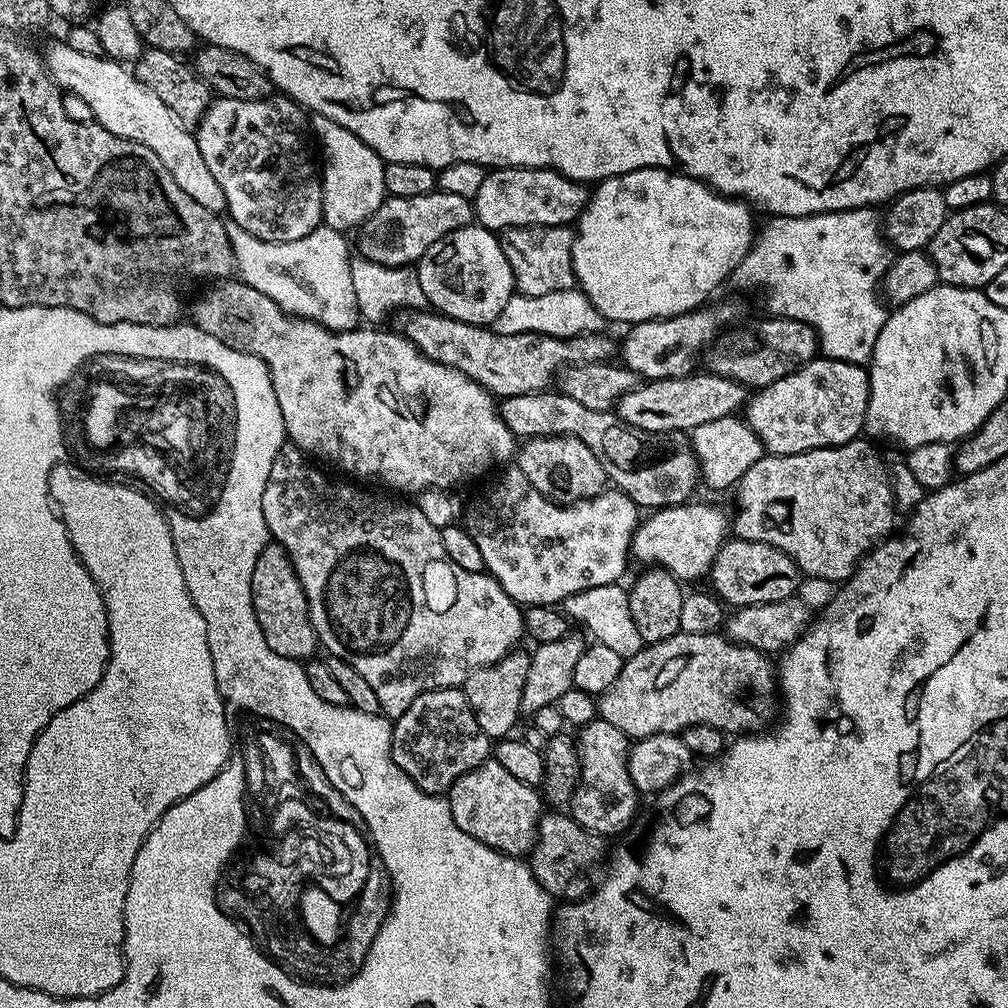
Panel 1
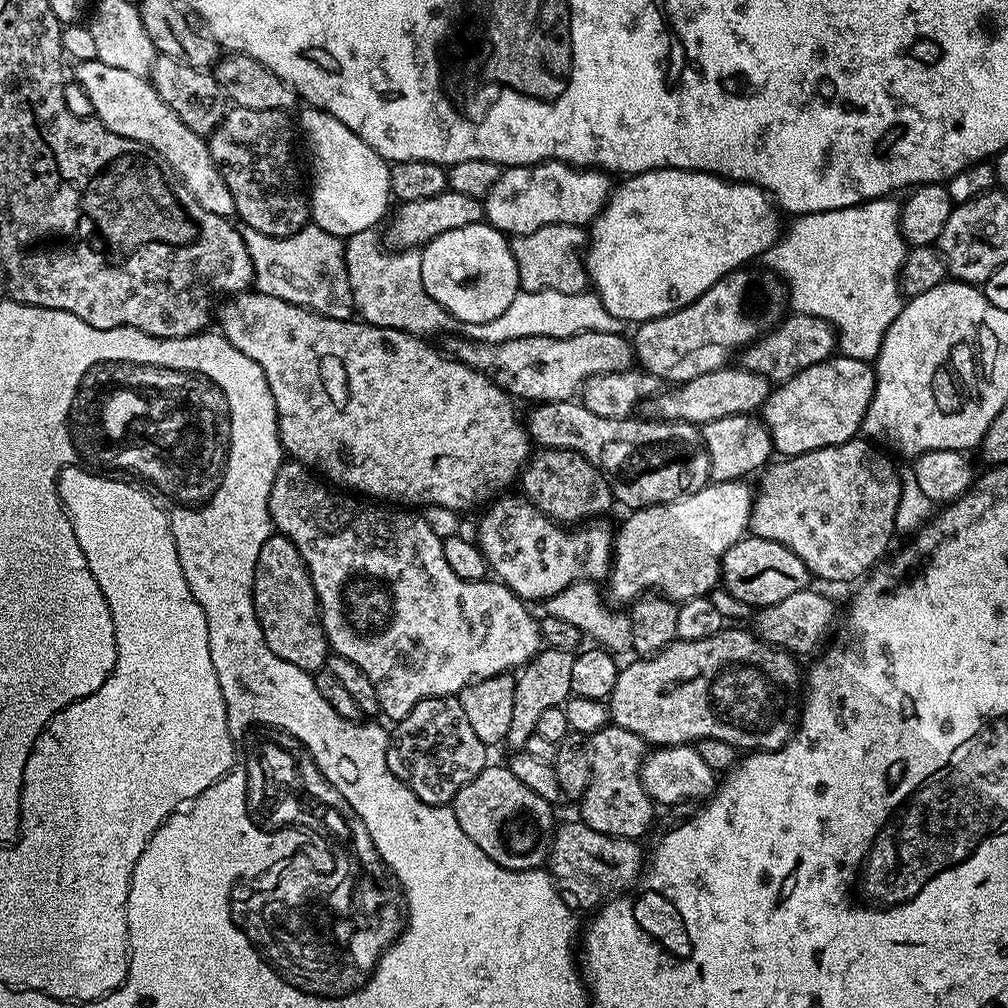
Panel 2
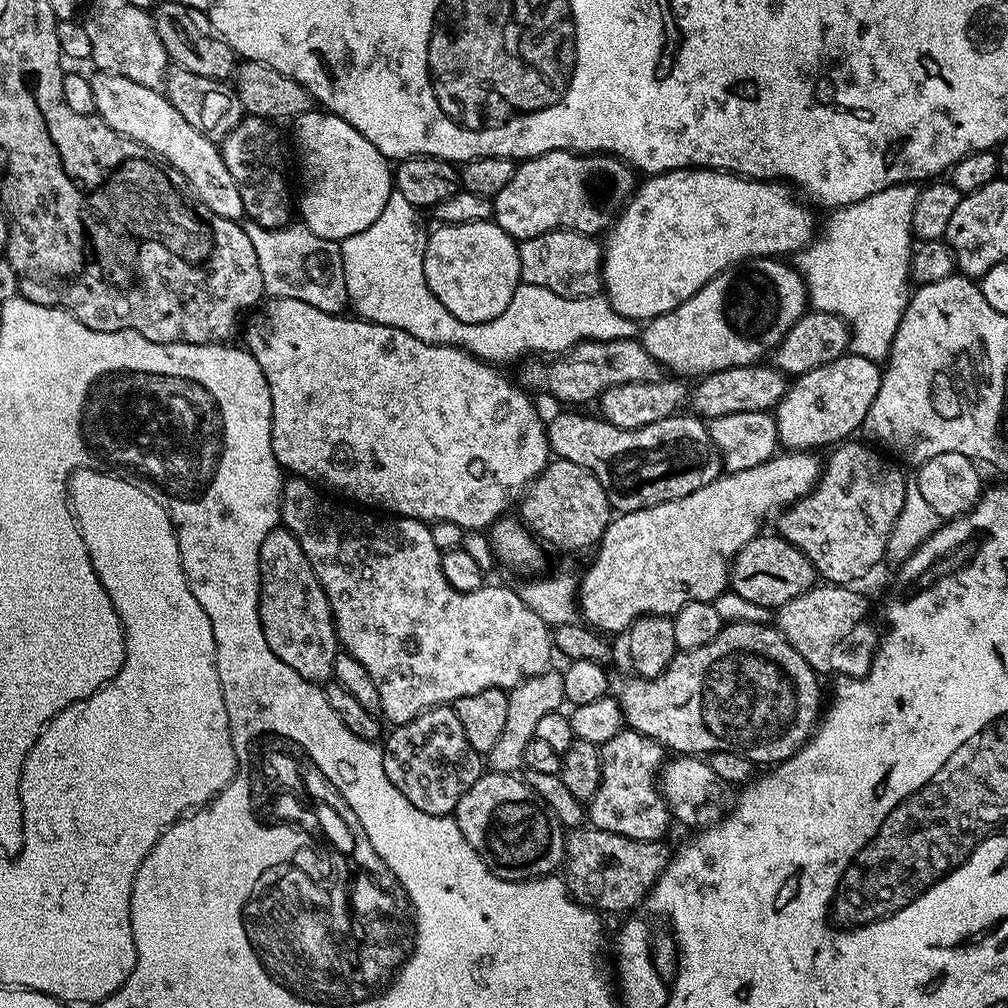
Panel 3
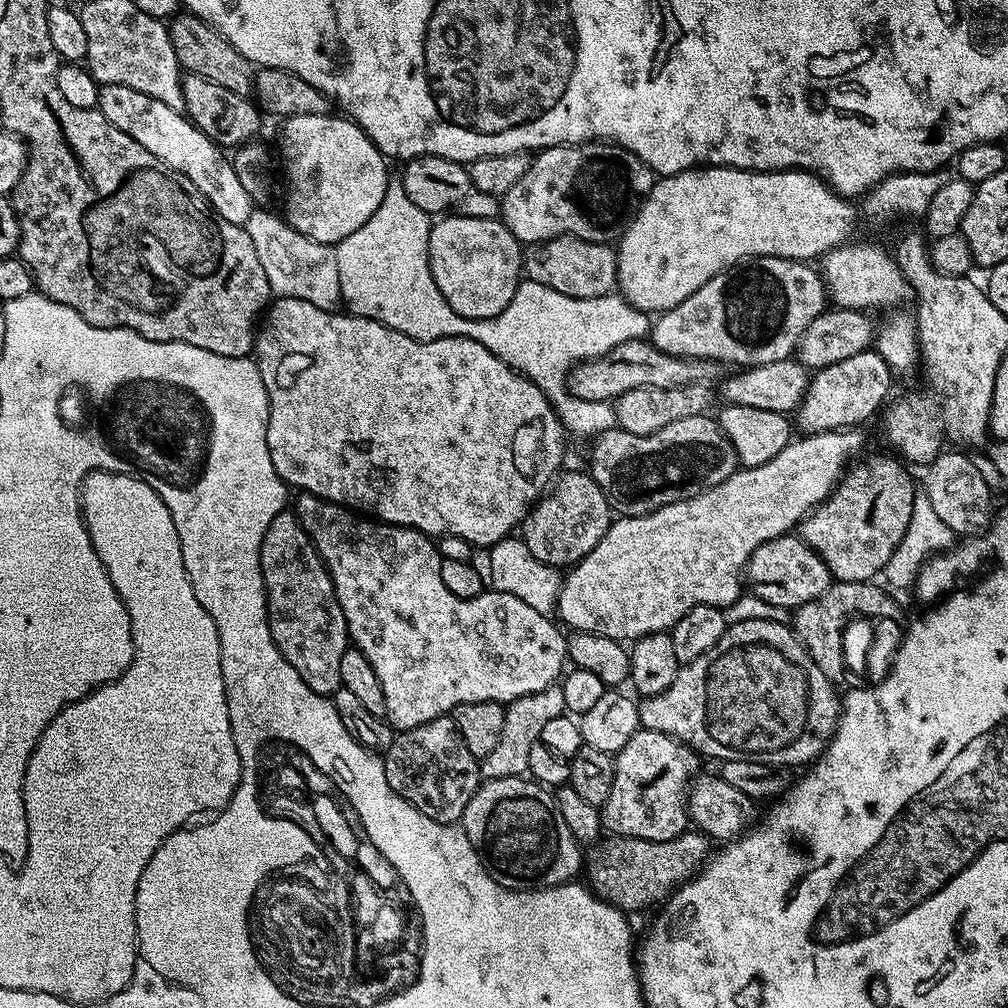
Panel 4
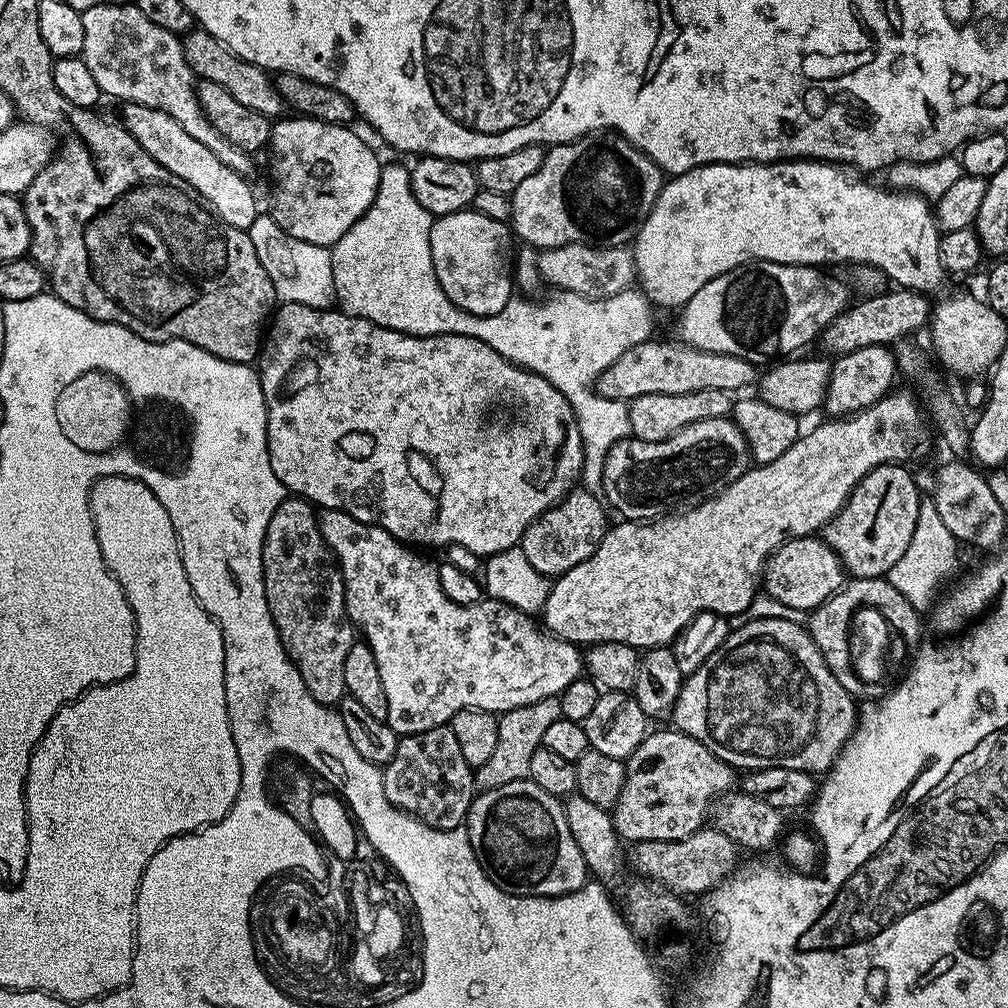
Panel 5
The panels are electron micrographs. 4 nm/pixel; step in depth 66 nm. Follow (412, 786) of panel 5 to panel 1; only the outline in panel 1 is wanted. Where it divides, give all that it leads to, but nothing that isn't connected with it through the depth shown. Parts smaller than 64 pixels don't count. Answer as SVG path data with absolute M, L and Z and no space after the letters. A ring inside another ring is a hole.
M460 688L424 691L393 723L391 757L424 793L447 793L462 774L484 764L491 752L491 737L479 726L477 716Z

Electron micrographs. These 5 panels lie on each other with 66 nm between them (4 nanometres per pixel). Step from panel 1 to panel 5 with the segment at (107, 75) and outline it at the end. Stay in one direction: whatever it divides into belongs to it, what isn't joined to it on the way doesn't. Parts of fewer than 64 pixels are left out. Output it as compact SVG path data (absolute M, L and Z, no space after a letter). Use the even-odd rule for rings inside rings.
M125 103L122 109L124 109L124 117L122 117L124 129L138 141L142 150L146 150L146 154L150 154L154 162L166 166L170 174L182 178L182 182L190 182L190 186L198 190L200 199L209 209L214 210L220 219L230 226L245 230L256 221L258 215L256 196L248 185L249 181L220 162L218 155L211 153L202 142L190 138L170 114L152 109L150 106L131 103Z

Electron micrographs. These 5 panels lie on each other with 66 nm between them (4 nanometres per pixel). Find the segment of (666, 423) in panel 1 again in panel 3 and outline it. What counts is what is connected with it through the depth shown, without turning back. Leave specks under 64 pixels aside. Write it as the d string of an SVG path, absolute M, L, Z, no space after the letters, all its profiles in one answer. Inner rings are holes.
M768 362L734 366L721 372L710 372L695 381L690 392L690 408L695 415L713 420L722 414L772 412L787 391L789 381L779 368Z

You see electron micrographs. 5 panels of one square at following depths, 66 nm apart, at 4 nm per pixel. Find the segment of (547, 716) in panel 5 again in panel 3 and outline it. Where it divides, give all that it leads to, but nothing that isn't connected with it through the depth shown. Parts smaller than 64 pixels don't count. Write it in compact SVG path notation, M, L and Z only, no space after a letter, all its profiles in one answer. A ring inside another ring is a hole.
M549 670L537 676L528 677L522 684L515 684L508 692L506 726L502 730L502 735L498 737L498 742L494 742L494 750L486 753L487 767L494 772L519 773L524 768L526 745L535 738L538 722L546 714L561 711L564 703L563 671Z

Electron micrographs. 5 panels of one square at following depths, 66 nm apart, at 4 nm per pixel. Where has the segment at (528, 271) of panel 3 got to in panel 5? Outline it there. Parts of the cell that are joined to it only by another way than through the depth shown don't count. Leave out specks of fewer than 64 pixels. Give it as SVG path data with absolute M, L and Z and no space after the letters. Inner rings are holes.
M567 244L566 246L554 246L543 249L537 255L540 279L545 285L553 284L553 289L561 292L573 292L579 296L585 296L591 300L602 298L614 298L614 294L622 294L633 287L636 280L636 266L632 262L631 247L622 248L599 248L589 244Z

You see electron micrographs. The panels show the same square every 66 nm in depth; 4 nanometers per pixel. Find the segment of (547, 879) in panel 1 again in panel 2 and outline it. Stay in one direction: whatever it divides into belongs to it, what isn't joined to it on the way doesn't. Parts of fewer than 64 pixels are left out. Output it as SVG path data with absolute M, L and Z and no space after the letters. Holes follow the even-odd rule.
M583 822L575 823L555 829L550 849L550 875L568 908L596 910L612 897L627 893L639 881L646 856L640 853L641 845L637 841L598 834L598 830L590 830Z

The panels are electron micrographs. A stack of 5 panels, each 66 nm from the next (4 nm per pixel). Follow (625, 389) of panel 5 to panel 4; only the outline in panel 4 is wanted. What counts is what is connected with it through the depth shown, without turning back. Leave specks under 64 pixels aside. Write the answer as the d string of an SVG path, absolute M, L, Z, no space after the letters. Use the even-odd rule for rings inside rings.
M651 339L622 342L622 346L614 346L606 354L596 360L586 360L577 364L568 374L568 391L586 402L614 402L626 390L634 390L637 386L686 386L719 381L722 376L721 365L715 360L699 360L689 356L666 354L654 346Z

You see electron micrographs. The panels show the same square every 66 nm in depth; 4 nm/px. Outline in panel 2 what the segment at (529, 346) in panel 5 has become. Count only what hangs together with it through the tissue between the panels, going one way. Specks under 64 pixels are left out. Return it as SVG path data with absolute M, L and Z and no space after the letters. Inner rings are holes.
M375 231L359 232L347 237L344 265L352 291L352 306L363 323L402 330L421 338L433 338L439 332L458 328L458 321L426 294L422 286L422 258L417 249L389 250ZM538 290L537 292L517 292L514 302L485 324L463 325L463 335L469 340L482 342L510 342L514 338L530 338L531 336L549 336L550 338L566 338L579 332L624 332L625 321L614 318L606 306L602 306L600 297L595 291L585 290L578 294L558 294L554 290Z

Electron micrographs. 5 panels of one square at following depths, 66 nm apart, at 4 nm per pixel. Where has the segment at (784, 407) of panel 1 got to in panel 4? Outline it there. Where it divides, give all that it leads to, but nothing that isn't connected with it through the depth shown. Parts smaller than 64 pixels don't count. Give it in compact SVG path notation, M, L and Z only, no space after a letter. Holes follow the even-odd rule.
M874 350L854 354L854 358L846 358L843 362L834 362L834 366L819 369L809 379L804 400L798 409L799 431L811 434L855 429L863 420L868 420L876 411L876 415L881 411L882 405L889 399L888 391L892 388L892 380L894 381L893 372Z

